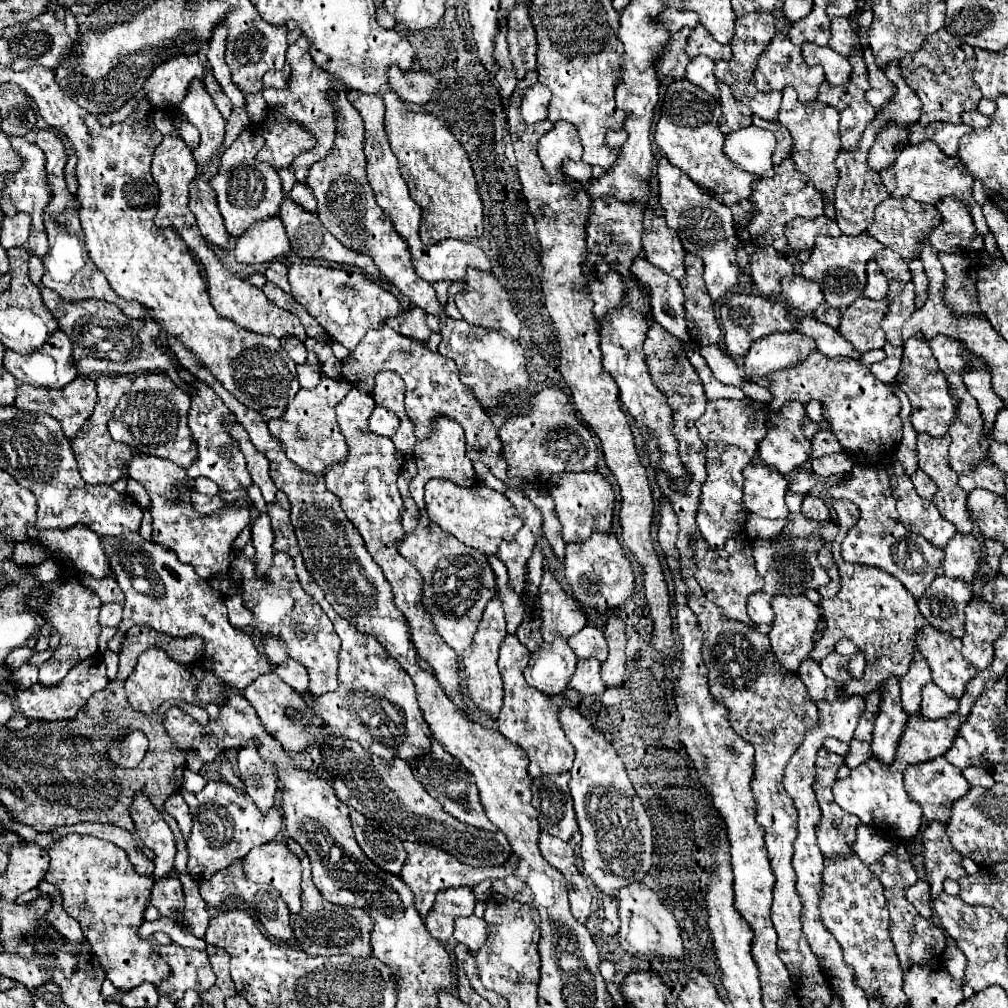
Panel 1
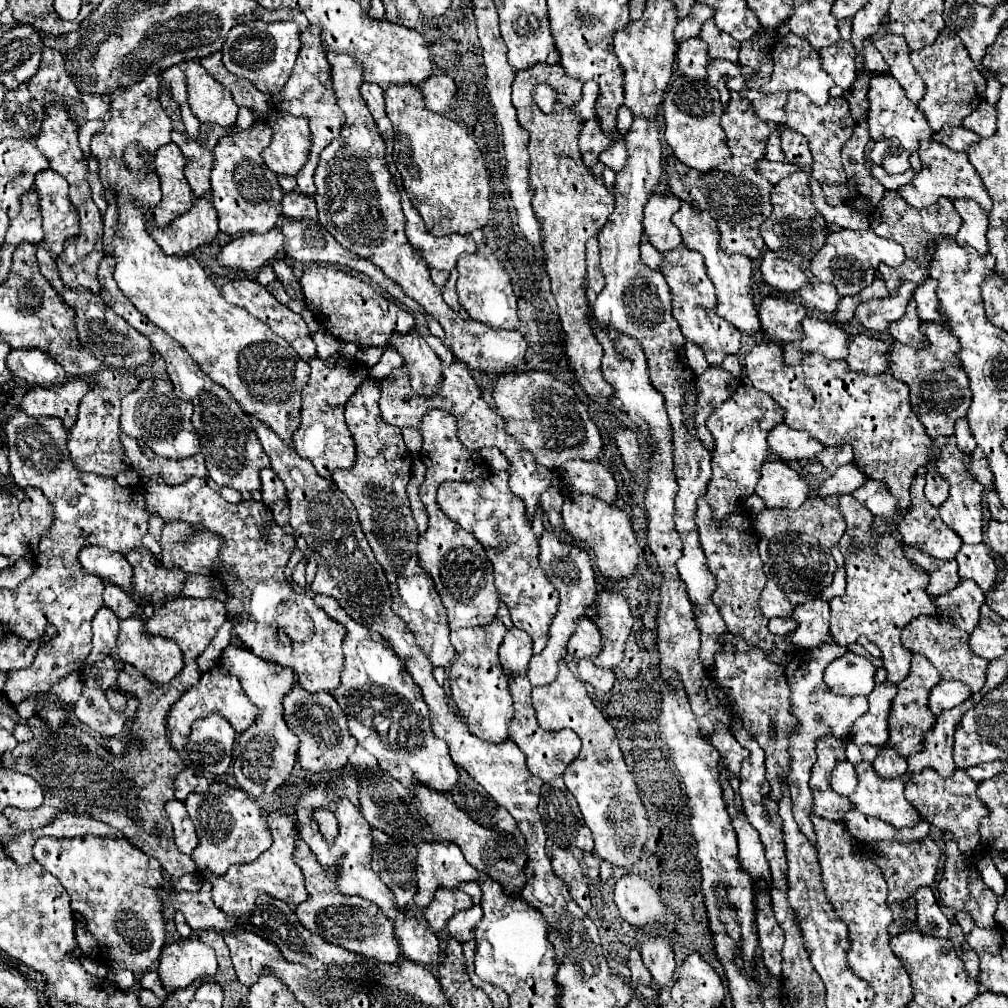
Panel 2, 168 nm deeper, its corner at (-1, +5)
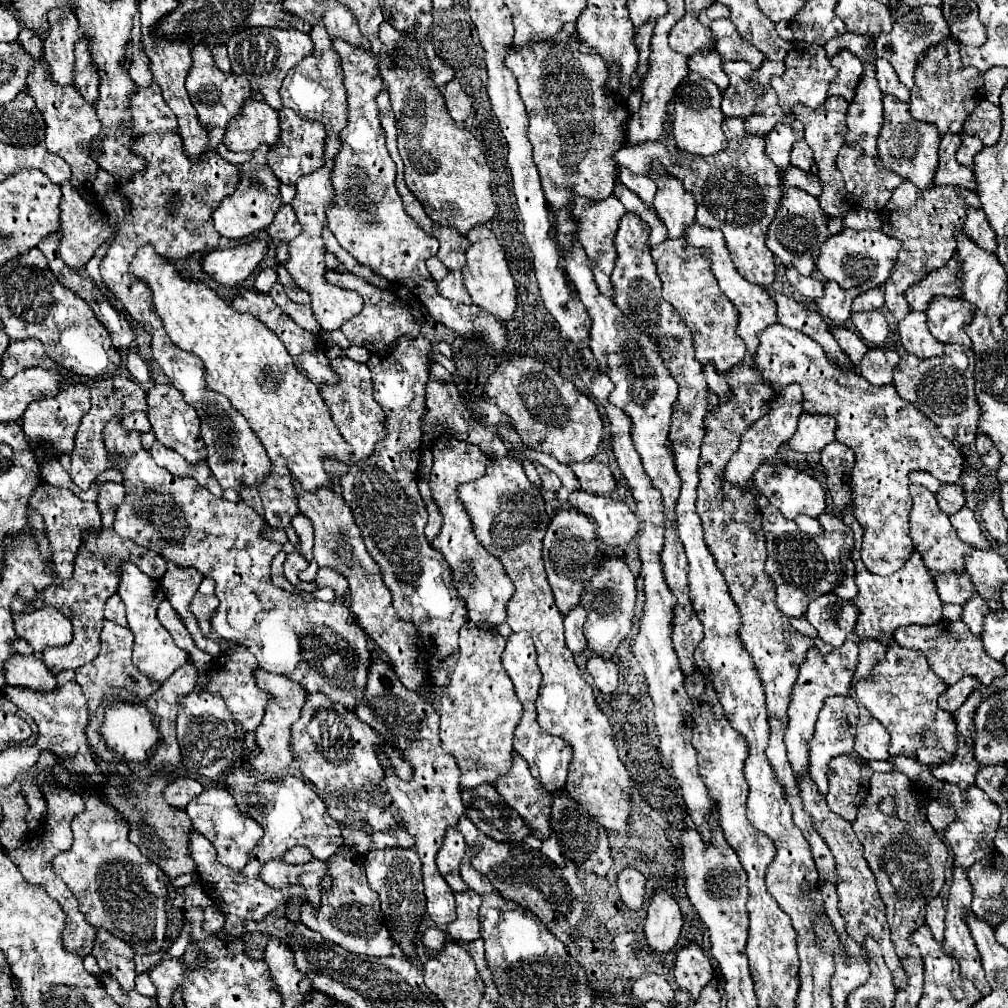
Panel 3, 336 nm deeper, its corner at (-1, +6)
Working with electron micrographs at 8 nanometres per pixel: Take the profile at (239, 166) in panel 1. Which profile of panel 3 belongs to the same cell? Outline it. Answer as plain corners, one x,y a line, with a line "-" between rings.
260,145
254,151
254,157
242,165
242,181
238,183
234,197
228,197
226,201
222,201
222,205
214,211
216,231
226,239
246,239
252,233
264,231
274,221
274,215
282,205
280,191
278,191
280,181
276,179
276,175
266,163
268,149
270,149
268,145

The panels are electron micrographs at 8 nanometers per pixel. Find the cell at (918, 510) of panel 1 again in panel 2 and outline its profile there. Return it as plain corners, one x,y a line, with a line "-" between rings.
916,476
916,478
912,480
910,498
912,498
912,500
910,500
910,508
908,508
906,516
904,516
904,520
900,522
900,536
902,536
902,540
904,540
906,544
918,546
918,548
924,550
926,554
932,554
934,558
952,560
952,558
958,554
960,546
962,546
962,538
960,538
952,528
948,528
948,526
942,522
942,518
940,518
940,514
938,514
938,508
932,506
932,504
926,500
926,496
924,496
924,478
922,478
922,476

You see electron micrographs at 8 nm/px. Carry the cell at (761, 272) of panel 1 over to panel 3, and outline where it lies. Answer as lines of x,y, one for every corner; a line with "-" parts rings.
786,269
786,277
788,281
808,299
820,299
824,297
824,285
820,281
816,281
814,277
802,277
798,275
794,269

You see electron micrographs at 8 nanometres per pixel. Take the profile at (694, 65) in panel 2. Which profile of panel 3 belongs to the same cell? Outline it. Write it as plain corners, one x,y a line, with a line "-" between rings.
716,51
706,53
706,55
694,53
694,57
688,61
688,65
690,65
692,71
700,73
702,77
712,79
720,87
720,91
724,91
728,87
728,83
730,83
724,69
722,69
722,59
720,59
720,55

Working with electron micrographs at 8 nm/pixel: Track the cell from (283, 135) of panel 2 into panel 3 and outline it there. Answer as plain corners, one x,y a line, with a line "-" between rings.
282,109
280,113
282,141
268,151
268,165
282,183
294,185
302,175
308,175
324,165
324,139
326,129
318,121
300,119
292,109

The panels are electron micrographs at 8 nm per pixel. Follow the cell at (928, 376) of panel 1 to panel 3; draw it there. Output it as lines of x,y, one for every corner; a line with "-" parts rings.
946,345
942,357
918,361
914,355
904,355
898,369
894,369
894,387
898,395
934,421
938,431
958,445
974,443
978,433
978,419
982,407
974,393
974,353
962,345

